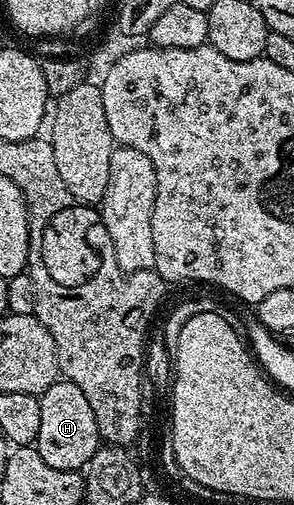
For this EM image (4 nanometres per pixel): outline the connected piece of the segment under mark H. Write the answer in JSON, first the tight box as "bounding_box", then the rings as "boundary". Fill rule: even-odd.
{"bounding_box":[34,380,101,471],"boundary":[[[56,380],[45,393],[38,395],[38,399],[41,404],[41,432],[37,432],[34,447],[41,460],[45,460],[49,468],[82,471],[101,445],[97,420],[93,420],[93,408],[89,408],[85,392],[81,392],[77,384]]]}

